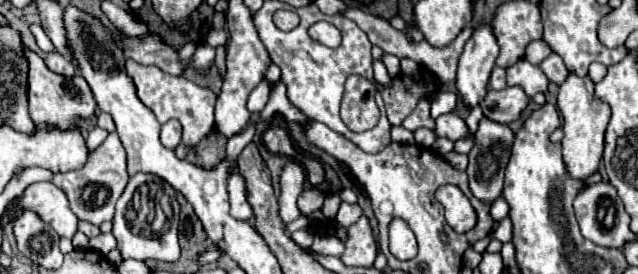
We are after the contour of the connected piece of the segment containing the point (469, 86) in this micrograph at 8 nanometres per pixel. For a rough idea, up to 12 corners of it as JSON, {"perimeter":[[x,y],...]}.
{"perimeter":[[488,23],[478,25],[460,55],[456,87],[478,105],[498,57]]}

